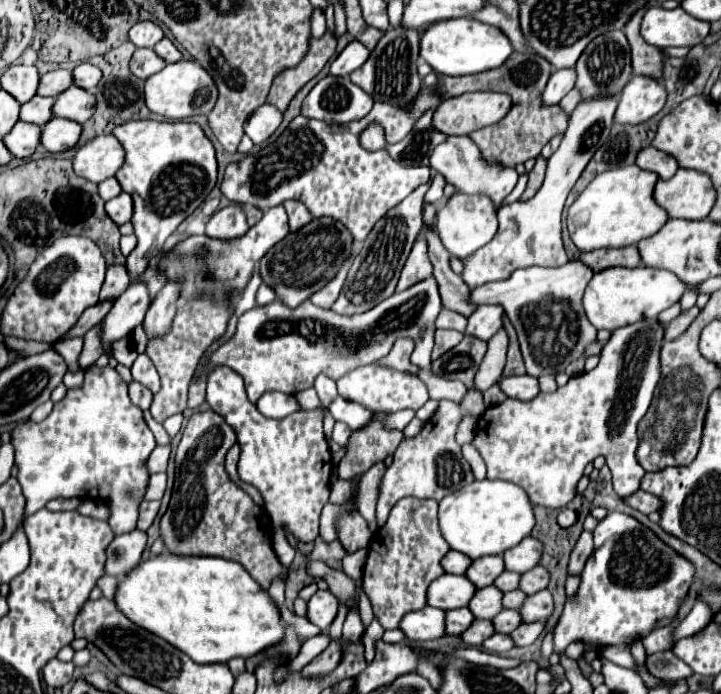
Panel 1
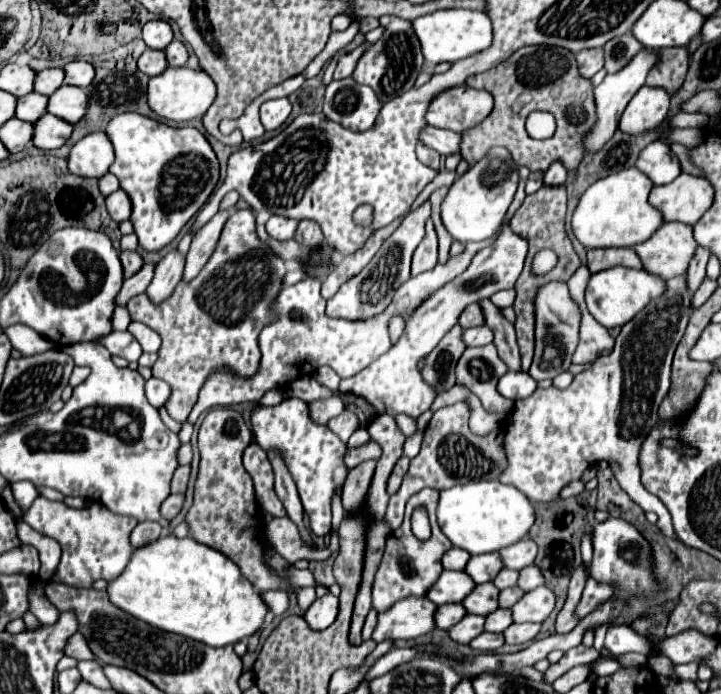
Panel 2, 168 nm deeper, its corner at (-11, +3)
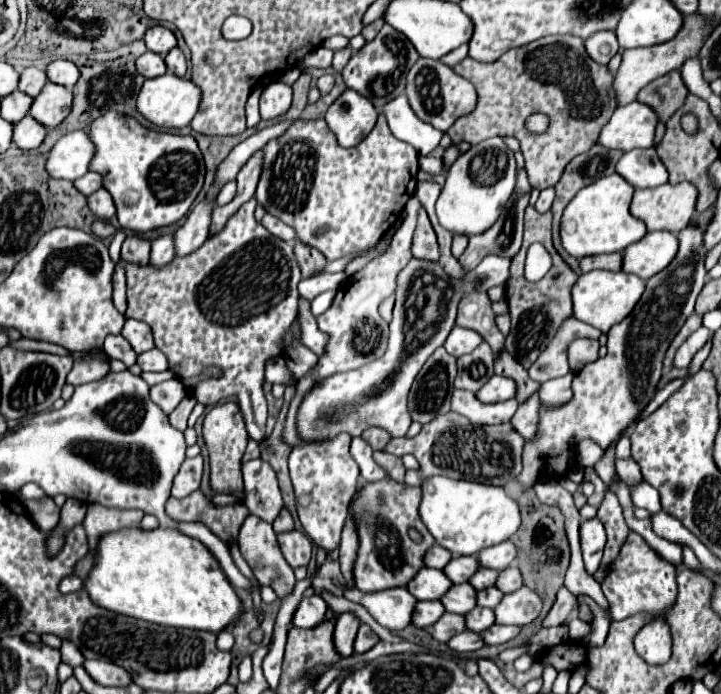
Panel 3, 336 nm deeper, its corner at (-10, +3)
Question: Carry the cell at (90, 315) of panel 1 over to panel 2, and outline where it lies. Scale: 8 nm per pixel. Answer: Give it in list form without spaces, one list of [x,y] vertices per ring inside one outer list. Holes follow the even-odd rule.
[[[143,264],[143,268],[141,268],[135,276],[127,278],[127,280],[123,282],[119,294],[115,296],[115,304],[117,304],[117,306],[127,306],[127,302],[129,302],[133,296],[143,294],[145,288],[147,288],[147,284],[149,284],[151,278],[153,278],[153,270],[155,270],[153,264]]]

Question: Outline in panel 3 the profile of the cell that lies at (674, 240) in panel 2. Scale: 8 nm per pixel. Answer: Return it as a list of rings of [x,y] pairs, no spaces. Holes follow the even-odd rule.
[[[666,230],[648,232],[640,242],[630,244],[630,248],[622,252],[622,270],[648,280],[664,270],[672,262],[676,252],[678,238],[674,234]]]

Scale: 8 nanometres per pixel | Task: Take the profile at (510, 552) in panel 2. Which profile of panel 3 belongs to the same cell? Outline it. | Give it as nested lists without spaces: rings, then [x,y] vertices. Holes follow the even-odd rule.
[[[506,540],[506,542],[494,544],[486,550],[480,550],[476,558],[478,558],[478,564],[482,568],[492,568],[492,570],[500,572],[500,570],[504,570],[506,566],[510,566],[514,562],[514,554],[516,554],[514,544]]]

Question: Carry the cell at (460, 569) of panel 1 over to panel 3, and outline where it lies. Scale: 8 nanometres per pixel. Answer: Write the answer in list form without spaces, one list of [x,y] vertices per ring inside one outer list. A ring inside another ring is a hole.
[[[434,544],[434,546],[428,548],[428,552],[424,554],[424,566],[442,570],[442,566],[446,566],[446,562],[450,562],[450,558],[452,558],[452,554],[450,554],[448,550],[444,550],[442,546]]]

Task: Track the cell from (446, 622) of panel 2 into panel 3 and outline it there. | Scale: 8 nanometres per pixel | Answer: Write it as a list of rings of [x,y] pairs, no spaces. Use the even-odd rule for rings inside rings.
[[[438,600],[432,602],[418,602],[412,614],[412,624],[418,628],[432,626],[444,614],[444,606]]]

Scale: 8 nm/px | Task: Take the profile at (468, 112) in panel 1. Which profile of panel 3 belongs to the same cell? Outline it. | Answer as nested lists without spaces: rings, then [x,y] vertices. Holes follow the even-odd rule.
[[[418,58],[418,62],[408,70],[406,96],[414,114],[442,132],[446,132],[456,118],[468,114],[476,106],[476,90],[472,82],[462,80],[458,74],[454,74],[450,66],[432,58]]]

